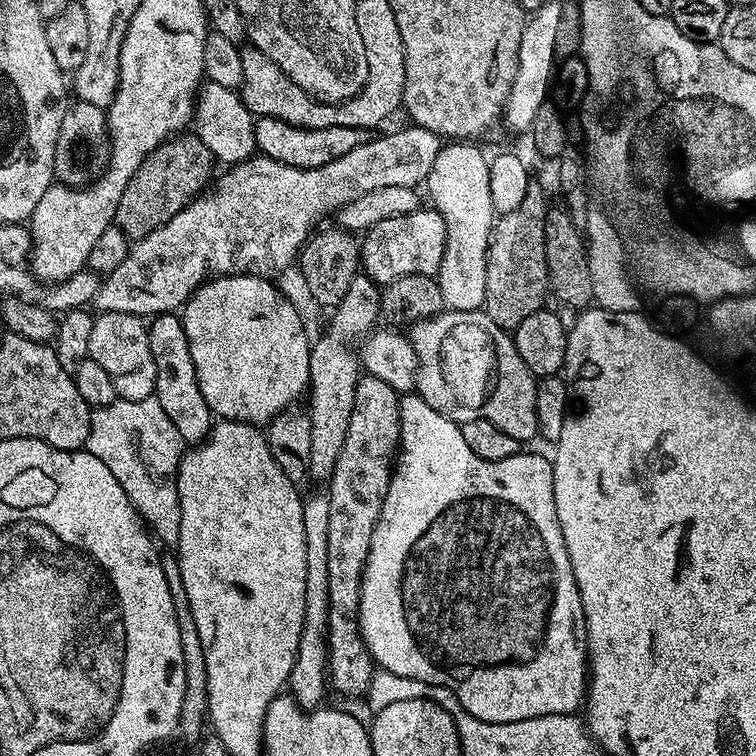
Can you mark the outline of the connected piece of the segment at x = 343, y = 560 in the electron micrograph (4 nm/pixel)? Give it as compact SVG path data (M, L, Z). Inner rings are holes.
M361 375L354 390L354 410L350 410L350 427L346 430L346 442L338 462L327 481L326 495L330 502L330 530L326 546L326 568L330 570L328 591L328 682L331 691L341 692L344 698L360 698L370 686L374 661L360 633L360 583L364 577L366 558L370 554L370 538L380 517L386 490L392 481L394 457L400 446L400 422L402 419L402 396L395 392L382 378Z

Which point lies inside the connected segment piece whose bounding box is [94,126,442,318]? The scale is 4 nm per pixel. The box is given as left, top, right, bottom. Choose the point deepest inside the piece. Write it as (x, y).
(259, 215)

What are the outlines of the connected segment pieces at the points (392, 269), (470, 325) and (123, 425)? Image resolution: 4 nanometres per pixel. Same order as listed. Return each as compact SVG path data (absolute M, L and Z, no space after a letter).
M431 206L398 218L386 218L363 233L360 244L363 275L369 276L378 286L394 282L394 278L402 278L406 274L436 276L444 257L445 242L444 219Z
M445 310L436 316L417 320L411 325L410 339L416 355L415 391L430 406L434 406L434 410L441 412L446 418L455 420L459 425L471 420L494 422L498 430L505 431L506 434L510 434L510 438L521 442L527 442L531 436L539 435L537 379L518 354L515 339L503 328L494 326L494 322L490 322L483 310Z
M155 395L136 400L117 398L108 406L95 409L85 447L118 479L153 537L161 545L174 548L181 533L181 502L176 476L184 443Z

